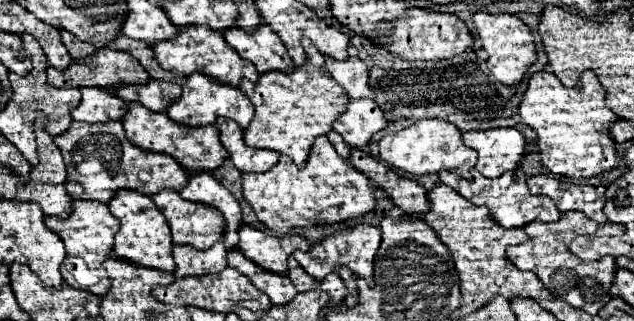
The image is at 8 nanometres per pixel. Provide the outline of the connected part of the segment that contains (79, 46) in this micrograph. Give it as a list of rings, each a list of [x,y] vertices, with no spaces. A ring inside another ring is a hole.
[[[60,32],[60,34],[62,34],[62,42],[64,42],[64,46],[68,48],[70,56],[72,56],[76,62],[80,62],[80,60],[84,60],[84,58],[92,56],[92,52],[96,52],[96,48],[94,48],[94,46],[90,46],[90,44],[86,44],[86,42],[76,40],[76,36],[72,36],[70,32]]]

